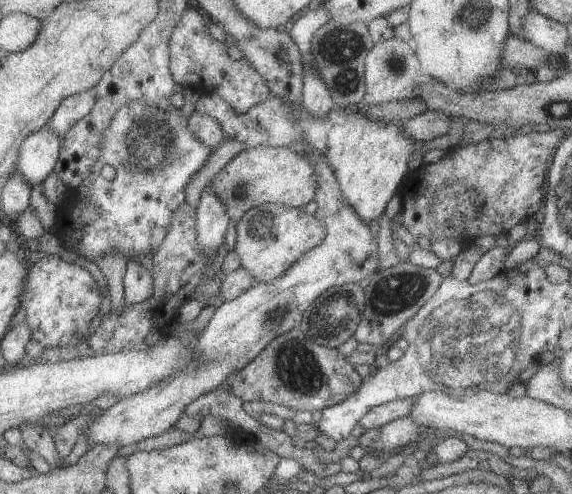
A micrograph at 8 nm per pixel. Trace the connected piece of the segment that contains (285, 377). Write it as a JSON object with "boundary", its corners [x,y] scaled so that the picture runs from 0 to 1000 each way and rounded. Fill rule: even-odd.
{"boundary":[[[526,666],[481,682],[451,723],[400,767],[404,794],[428,812],[486,816],[519,832],[561,832],[594,816],[619,796],[633,767],[619,741],[589,704],[570,702],[531,682]]]}

